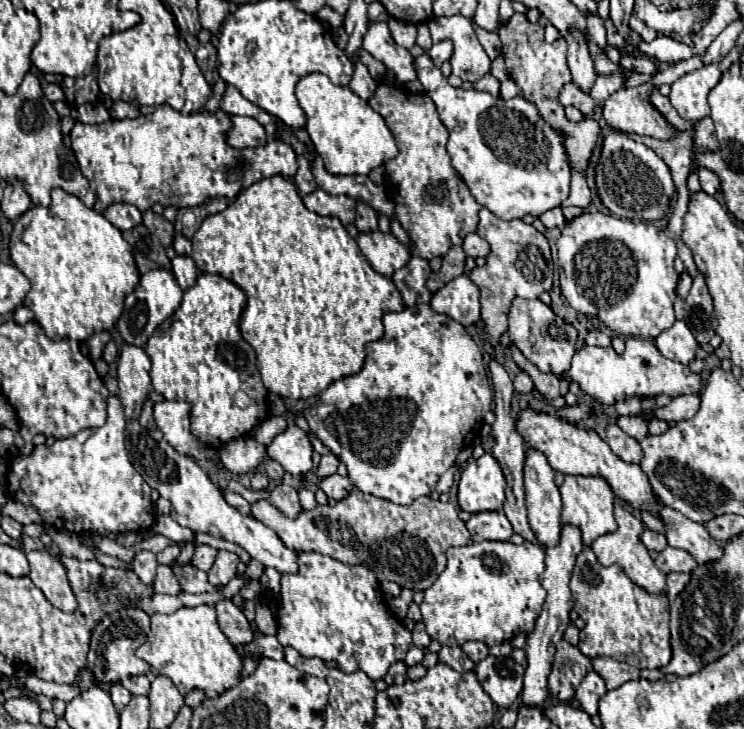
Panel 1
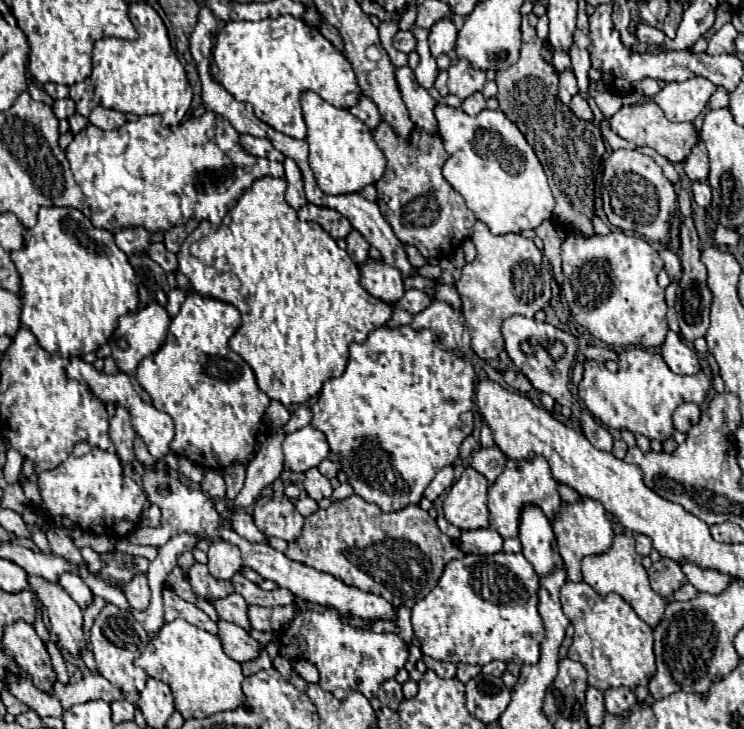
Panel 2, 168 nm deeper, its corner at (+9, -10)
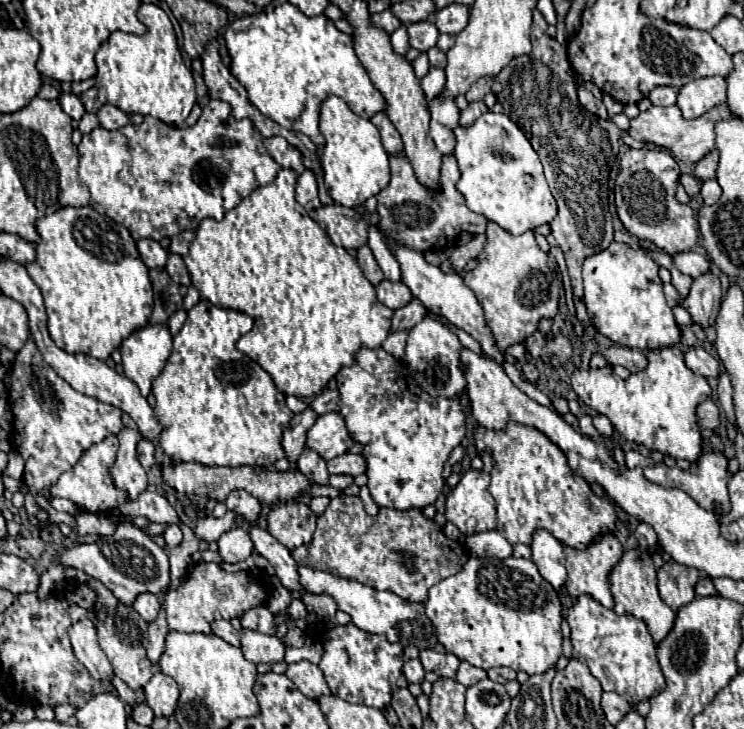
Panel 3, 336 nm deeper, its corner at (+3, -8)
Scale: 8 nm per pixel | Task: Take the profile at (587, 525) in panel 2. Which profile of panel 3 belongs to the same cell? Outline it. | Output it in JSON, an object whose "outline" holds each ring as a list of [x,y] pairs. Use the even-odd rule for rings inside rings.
{"outline":[[[610,533],[610,535],[598,537],[590,547],[586,547],[582,551],[564,547],[564,555],[566,555],[566,569],[568,569],[566,589],[570,593],[570,599],[576,603],[576,599],[580,595],[590,595],[598,603],[602,603],[606,609],[612,609],[614,607],[614,599],[612,599],[612,593],[610,593],[608,575],[610,575],[610,569],[614,569],[614,565],[618,565],[618,561],[624,555],[624,549],[622,549],[620,541]]]}

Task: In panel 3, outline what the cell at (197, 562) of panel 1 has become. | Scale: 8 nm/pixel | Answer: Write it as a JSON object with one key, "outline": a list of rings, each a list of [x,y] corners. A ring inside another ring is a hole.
{"outline":[[[196,563],[188,577],[170,591],[170,599],[162,601],[162,609],[166,611],[168,627],[180,633],[206,633],[212,635],[212,621],[218,619],[234,619],[242,617],[248,609],[264,605],[268,601],[268,587],[248,571],[224,571],[216,563]]]}

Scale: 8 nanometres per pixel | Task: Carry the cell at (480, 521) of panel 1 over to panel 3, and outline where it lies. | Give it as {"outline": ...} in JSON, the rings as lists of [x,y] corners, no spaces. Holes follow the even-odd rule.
{"outline":[[[496,529],[466,537],[466,547],[476,557],[498,557],[498,559],[506,559],[506,557],[512,555],[512,545]]]}

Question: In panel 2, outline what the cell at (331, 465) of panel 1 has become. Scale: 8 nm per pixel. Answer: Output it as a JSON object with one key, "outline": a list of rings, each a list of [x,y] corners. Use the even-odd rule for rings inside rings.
{"outline":[[[324,459],[324,461],[318,465],[318,471],[320,471],[326,479],[336,477],[338,469],[340,469],[340,465],[338,465],[338,463],[334,463],[334,461],[330,461],[330,459]]]}

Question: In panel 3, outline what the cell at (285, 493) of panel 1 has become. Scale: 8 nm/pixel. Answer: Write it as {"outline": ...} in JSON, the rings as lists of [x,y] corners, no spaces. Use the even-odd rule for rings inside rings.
{"outline":[[[280,503],[274,505],[268,513],[268,529],[270,533],[274,533],[274,539],[278,539],[278,543],[286,545],[286,549],[296,549],[312,541],[316,515],[306,503]]]}

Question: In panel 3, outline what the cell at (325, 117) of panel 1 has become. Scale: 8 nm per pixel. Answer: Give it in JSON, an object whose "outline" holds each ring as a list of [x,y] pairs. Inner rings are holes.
{"outline":[[[330,97],[322,103],[320,111],[320,131],[326,139],[322,149],[322,169],[324,169],[324,185],[330,197],[344,207],[358,207],[368,197],[378,195],[390,183],[390,167],[388,155],[382,147],[378,129],[370,123],[370,119],[358,117],[346,101],[340,97]]]}

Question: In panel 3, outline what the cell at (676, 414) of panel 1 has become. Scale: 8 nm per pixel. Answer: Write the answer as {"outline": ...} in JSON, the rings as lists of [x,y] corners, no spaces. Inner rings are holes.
{"outline":[[[706,399],[706,401],[698,407],[698,419],[700,419],[700,425],[702,425],[704,429],[718,429],[720,423],[722,423],[718,405],[716,405],[712,399]]]}

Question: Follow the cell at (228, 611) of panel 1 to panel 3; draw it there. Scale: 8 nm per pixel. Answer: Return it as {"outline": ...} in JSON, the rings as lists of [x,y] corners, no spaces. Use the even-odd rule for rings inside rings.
{"outline":[[[244,629],[242,631],[242,653],[252,663],[282,663],[286,645],[274,635],[264,635],[258,631]]]}

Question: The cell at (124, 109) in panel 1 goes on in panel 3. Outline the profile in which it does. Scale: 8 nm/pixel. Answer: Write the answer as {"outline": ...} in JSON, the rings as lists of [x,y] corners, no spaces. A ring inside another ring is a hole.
{"outline":[[[102,105],[98,111],[98,119],[104,129],[120,129],[130,121],[128,115],[114,105]]]}

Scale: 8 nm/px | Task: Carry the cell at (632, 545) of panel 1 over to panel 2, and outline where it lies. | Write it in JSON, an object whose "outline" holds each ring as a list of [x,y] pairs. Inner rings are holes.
{"outline":[[[620,533],[614,537],[614,543],[606,553],[590,555],[582,561],[582,575],[584,575],[584,581],[590,587],[594,587],[600,595],[606,595],[610,591],[618,593],[624,601],[628,601],[632,605],[632,609],[636,611],[636,615],[642,621],[646,621],[650,627],[656,627],[664,615],[666,601],[660,595],[656,595],[656,591],[652,591],[646,569],[642,567],[640,561],[642,561],[642,557],[634,551],[634,537]]]}

